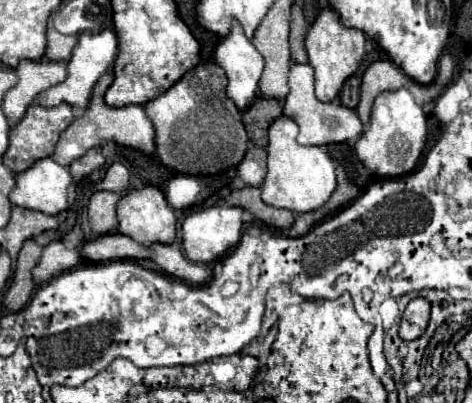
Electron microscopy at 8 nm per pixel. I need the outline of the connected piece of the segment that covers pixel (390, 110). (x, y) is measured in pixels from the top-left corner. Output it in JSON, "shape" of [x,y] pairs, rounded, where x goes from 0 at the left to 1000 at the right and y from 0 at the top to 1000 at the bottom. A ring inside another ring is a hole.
{"shape":[[[856,218],[805,228],[788,263],[784,313],[758,342],[750,372],[758,397],[780,412],[792,432],[818,442],[843,442],[877,422],[903,347],[903,288],[898,273],[877,253],[873,233]]]}

